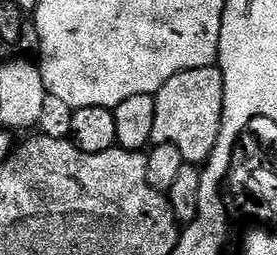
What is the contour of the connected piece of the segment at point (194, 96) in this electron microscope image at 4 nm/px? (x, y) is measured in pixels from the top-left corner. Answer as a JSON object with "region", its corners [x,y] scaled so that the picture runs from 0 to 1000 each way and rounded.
{"region":[[[794,259],[650,278],[560,376],[560,490],[545,490],[545,549],[563,569],[632,569],[671,639],[751,643],[791,553],[805,490],[805,286]]]}

